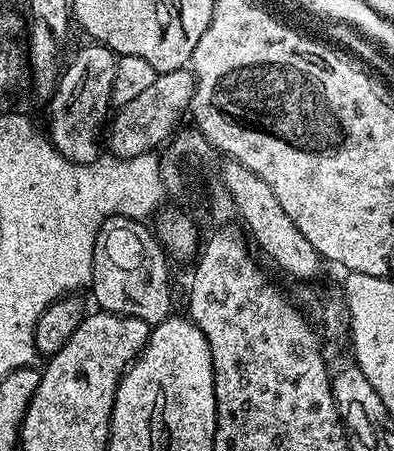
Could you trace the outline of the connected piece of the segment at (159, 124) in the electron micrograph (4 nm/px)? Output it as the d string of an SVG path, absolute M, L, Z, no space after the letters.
M188 68L159 73L151 87L147 87L136 99L131 99L131 103L120 106L112 114L111 124L107 129L108 152L114 157L134 157L146 151L156 150L157 144L160 146L168 142L182 124L181 116L190 112L194 88L195 78Z

